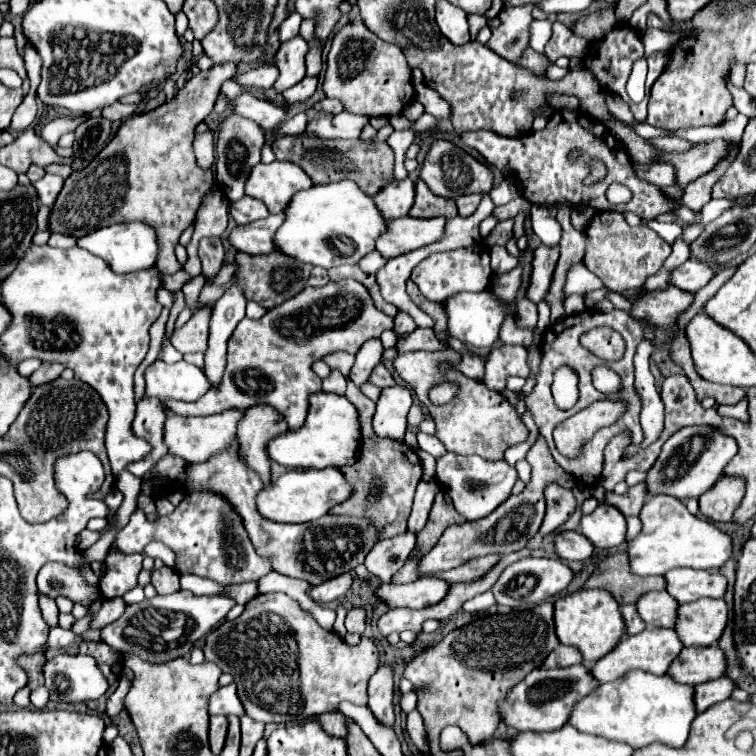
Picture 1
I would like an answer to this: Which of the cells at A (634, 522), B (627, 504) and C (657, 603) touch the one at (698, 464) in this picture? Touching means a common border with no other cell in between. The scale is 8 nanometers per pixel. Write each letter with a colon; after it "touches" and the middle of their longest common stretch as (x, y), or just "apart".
A: apart
B: touches (646, 487)
C: apart

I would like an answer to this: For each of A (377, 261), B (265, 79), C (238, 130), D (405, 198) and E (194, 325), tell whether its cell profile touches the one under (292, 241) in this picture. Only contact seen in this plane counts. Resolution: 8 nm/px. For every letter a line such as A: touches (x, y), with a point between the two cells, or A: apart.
A: touches (365, 255)
B: apart
C: apart
D: touches (378, 209)
E: apart

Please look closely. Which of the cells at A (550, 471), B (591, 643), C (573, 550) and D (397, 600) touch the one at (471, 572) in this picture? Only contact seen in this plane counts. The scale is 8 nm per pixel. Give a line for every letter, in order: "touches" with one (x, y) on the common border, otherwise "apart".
A: touches (468, 560)
B: apart
C: apart
D: touches (444, 579)

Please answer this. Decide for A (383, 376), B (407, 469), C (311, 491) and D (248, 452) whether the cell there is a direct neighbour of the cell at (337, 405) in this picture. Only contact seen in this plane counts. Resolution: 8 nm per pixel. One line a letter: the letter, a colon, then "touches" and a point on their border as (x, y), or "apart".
A: apart
B: touches (360, 430)
C: touches (315, 468)
D: touches (269, 444)

